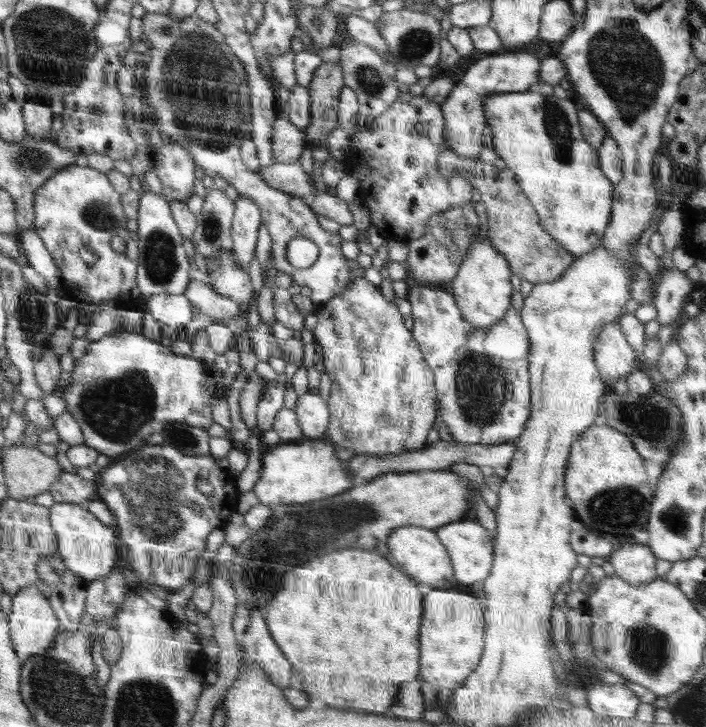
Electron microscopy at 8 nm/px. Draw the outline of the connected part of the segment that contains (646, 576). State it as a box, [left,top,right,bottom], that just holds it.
[606,543,657,585]

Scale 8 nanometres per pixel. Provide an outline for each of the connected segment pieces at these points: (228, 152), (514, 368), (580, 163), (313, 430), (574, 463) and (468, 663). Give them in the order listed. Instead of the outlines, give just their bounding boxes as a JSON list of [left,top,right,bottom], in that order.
[[142,13,351,307],[407,278,530,446],[483,89,614,258],[294,392,330,438],[565,426,654,534],[420,589,485,689]]

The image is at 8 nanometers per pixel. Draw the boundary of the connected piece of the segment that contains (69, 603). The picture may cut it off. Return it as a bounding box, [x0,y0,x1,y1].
[38,554,91,631]

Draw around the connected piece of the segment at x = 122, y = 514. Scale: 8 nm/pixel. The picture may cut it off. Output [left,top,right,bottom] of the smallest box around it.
[97,443,240,591]

